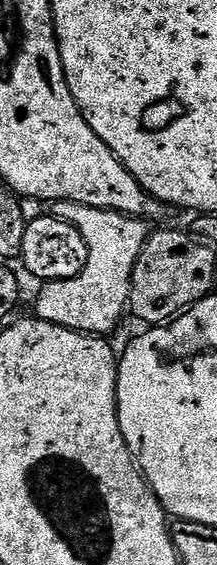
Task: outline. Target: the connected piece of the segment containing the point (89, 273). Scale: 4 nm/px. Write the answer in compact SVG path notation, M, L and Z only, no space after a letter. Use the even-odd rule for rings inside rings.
M74 202L52 203L51 214L54 218L71 223L83 236L87 251L85 267L79 276L59 280L58 282L46 282L40 287L42 290L37 294L36 317L45 322L53 322L57 326L62 326L68 330L77 330L80 334L109 336L109 333L116 328L117 321L124 314L127 314L133 269L139 260L139 252L143 252L145 241L149 239L150 223L139 218L129 218L126 214L120 214L114 210L100 210L90 206L80 206Z

